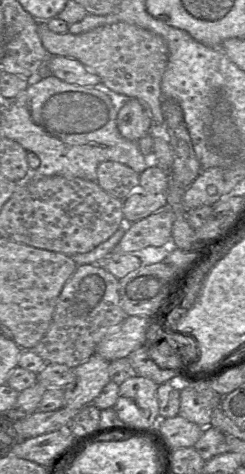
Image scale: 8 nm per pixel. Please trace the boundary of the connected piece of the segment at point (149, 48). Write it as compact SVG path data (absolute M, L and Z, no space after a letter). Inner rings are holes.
M39 22L38 33L48 55L77 59L99 76L105 90L144 102L151 111L152 123L163 124L161 81L169 49L160 35L126 22L99 26L80 34L55 33L47 28L46 22Z

